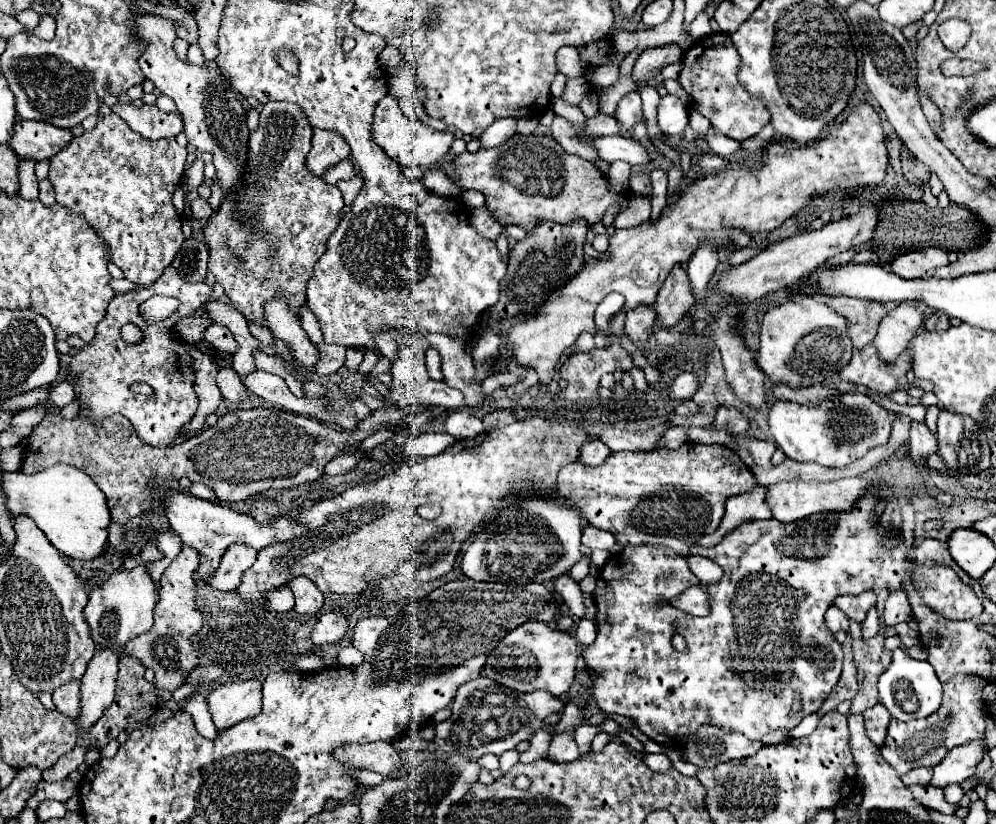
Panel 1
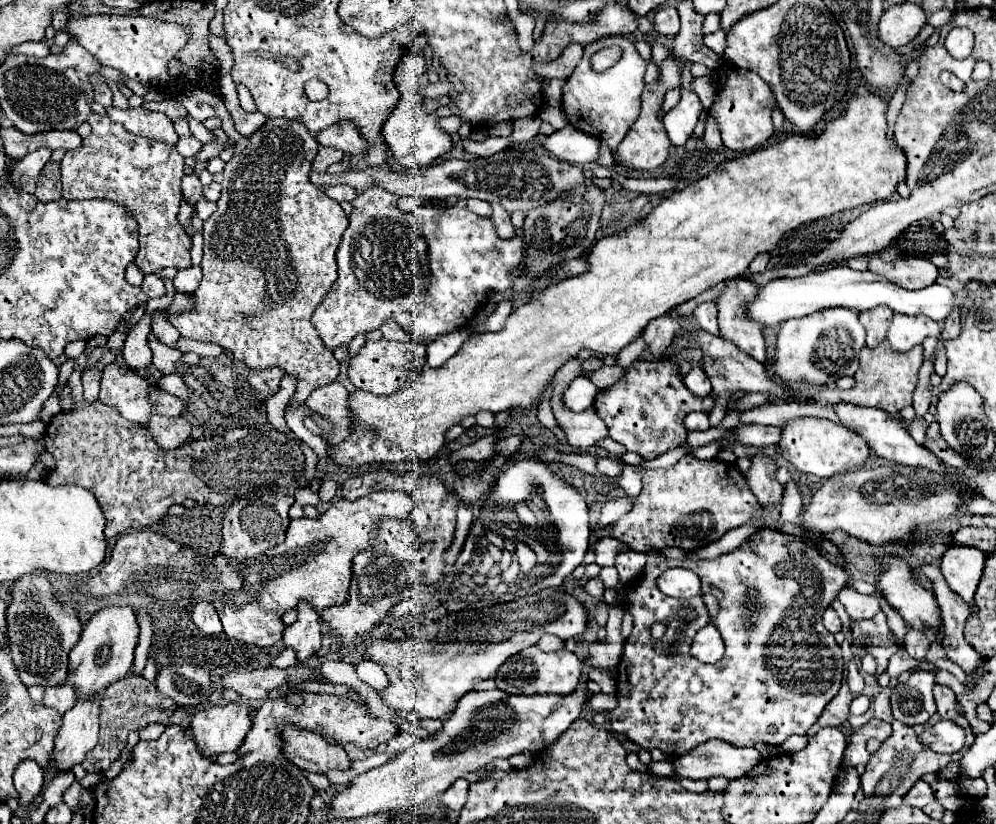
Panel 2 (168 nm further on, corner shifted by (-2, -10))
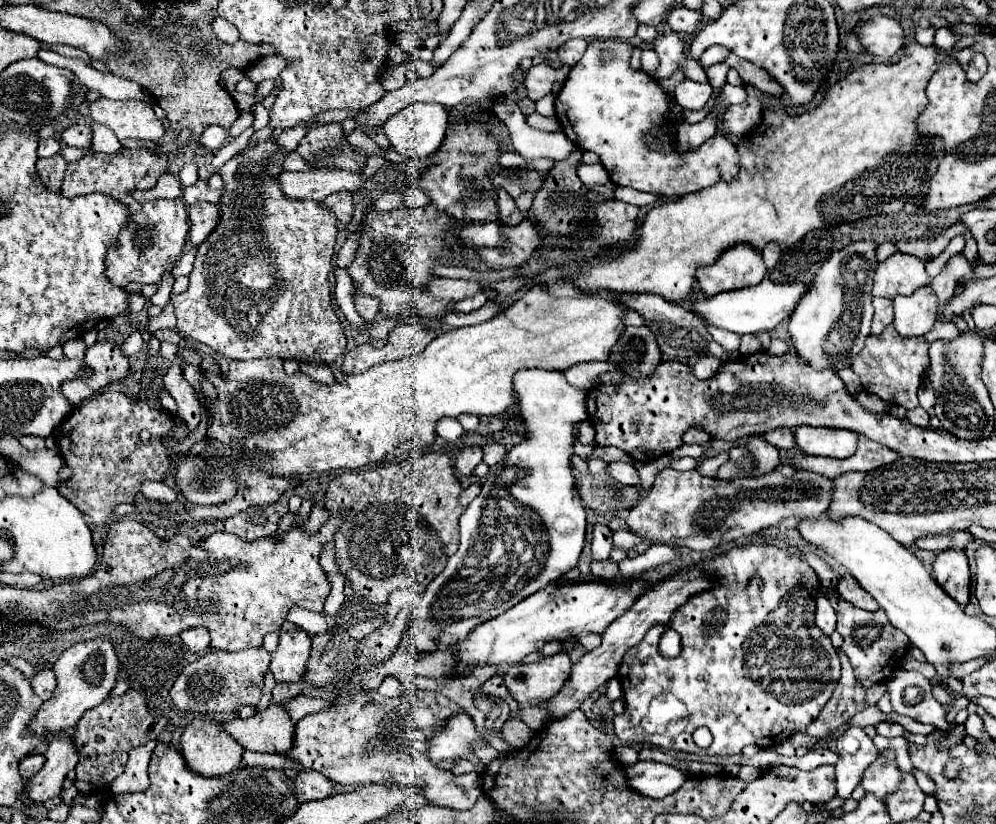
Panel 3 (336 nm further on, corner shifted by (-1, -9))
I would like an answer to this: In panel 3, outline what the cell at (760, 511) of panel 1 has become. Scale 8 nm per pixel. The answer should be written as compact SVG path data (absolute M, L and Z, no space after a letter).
M751 436L747 440L745 448L753 454L753 462L755 462L753 476L769 474L769 472L773 472L781 464L779 450L775 446L769 446L761 436Z

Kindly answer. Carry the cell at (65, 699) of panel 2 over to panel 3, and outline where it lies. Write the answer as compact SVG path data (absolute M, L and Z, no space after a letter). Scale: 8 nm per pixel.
M45 668L45 670L39 670L35 676L33 676L33 692L45 702L53 696L53 690L57 686L57 680L55 680L55 674L51 672L51 668Z

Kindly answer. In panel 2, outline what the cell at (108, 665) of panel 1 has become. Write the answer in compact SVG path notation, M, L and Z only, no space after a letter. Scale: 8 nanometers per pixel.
M94 699L76 701L62 717L62 727L54 739L52 761L56 771L70 771L82 763L84 755L98 743L100 703Z

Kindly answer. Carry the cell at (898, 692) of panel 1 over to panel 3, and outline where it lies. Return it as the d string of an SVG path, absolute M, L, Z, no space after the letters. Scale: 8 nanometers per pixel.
M897 670L889 680L887 688L891 694L893 710L901 716L909 716L923 724L933 724L935 728L947 732L951 726L947 722L947 712L941 702L931 694L931 682L919 672Z

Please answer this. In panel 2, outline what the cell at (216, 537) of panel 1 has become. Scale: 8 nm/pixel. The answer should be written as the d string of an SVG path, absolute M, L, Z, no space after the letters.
M208 601L194 607L192 621L202 635L218 635L222 631L222 623L220 623L212 603L208 603Z

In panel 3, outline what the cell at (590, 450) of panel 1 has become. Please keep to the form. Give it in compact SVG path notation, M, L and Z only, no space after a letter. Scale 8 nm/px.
M607 462L607 474L611 474L621 484L629 484L629 486L639 484L639 474L635 466L627 462Z

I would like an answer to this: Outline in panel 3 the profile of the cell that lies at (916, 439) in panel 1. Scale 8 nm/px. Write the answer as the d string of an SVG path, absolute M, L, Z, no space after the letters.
M917 406L917 408L913 408L913 410L907 412L907 420L909 420L913 426L925 428L925 426L929 424L929 414L927 414L921 406Z

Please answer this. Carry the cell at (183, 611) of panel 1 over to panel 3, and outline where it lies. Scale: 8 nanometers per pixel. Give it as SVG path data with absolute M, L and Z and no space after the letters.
M249 648L239 652L213 650L207 656L187 664L171 688L171 700L177 708L195 714L233 712L243 704L257 706L261 692L261 678L269 670L271 654L265 648Z

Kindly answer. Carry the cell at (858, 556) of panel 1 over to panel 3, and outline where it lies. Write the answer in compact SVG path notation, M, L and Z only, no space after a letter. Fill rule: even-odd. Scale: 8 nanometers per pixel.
M771 544L735 546L721 556L697 562L697 568L705 568L709 574L715 574L719 582L711 590L693 594L683 606L673 612L673 618L667 626L681 634L681 656L667 660L657 652L657 644L661 634L665 632L665 624L655 624L637 646L625 652L619 664L617 680L623 688L625 712L613 718L615 734L627 744L653 744L663 750L687 754L729 756L741 754L747 744L771 748L787 740L795 732L805 732L809 722L813 722L829 702L841 674L839 656L829 636L825 636L823 630L815 626L815 608L819 596L817 572L797 554ZM663 692L673 692L689 712L687 726L675 736L671 732L647 734L641 728L641 718L647 714L651 698ZM697 726L707 726L713 734L713 744L707 750L701 750L691 738Z

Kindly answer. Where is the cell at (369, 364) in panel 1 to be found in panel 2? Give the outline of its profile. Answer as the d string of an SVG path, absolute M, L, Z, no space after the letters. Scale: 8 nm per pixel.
M380 339L380 341L366 341L366 345L358 351L358 355L354 355L354 359L350 361L350 367L348 367L348 379L358 387L358 389L366 389L370 393L376 393L376 395L388 395L388 393L394 393L400 383L404 381L404 377L408 375L408 363L410 359L402 359L402 357L416 357L414 353L420 353L422 347L414 345L418 341L408 341L408 343L400 343L400 341L386 341L386 339Z

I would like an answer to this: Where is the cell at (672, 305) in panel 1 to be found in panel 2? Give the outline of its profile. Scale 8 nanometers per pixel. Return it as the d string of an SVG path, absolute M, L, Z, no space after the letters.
M662 315L646 325L642 331L642 339L646 341L646 347L654 357L664 355L664 351L670 347L674 335L682 329L682 317L670 317Z

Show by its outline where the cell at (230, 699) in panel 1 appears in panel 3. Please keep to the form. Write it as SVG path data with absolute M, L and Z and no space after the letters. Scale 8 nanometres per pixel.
M197 716L185 726L185 732L181 736L181 754L183 754L185 762L189 766L193 766L195 772L205 774L205 776L221 776L221 774L229 774L233 768L241 766L243 746L233 736L229 736L225 730L221 730L223 724L225 724L225 720Z

